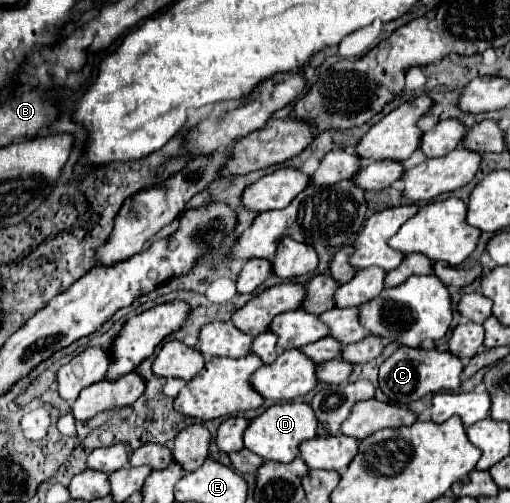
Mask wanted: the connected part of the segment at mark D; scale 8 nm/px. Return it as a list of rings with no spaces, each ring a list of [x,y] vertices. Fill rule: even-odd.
[[[282,402],[274,404],[264,414],[254,418],[244,434],[244,446],[252,450],[254,454],[262,456],[264,460],[276,460],[276,462],[292,462],[298,456],[298,446],[316,436],[318,420],[310,404],[304,402]]]

